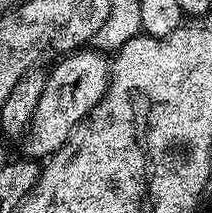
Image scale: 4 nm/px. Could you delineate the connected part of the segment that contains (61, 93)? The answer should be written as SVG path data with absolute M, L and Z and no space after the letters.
M79 49L68 54L52 71L46 72L47 80L45 89L41 93L41 101L37 101L37 113L33 113L33 121L28 125L23 134L21 146L22 154L28 159L46 161L57 154L61 145L69 141L69 137L77 129L77 125L91 114L91 110L101 101L101 97L107 91L107 82L111 80L111 64L108 56L98 49Z

